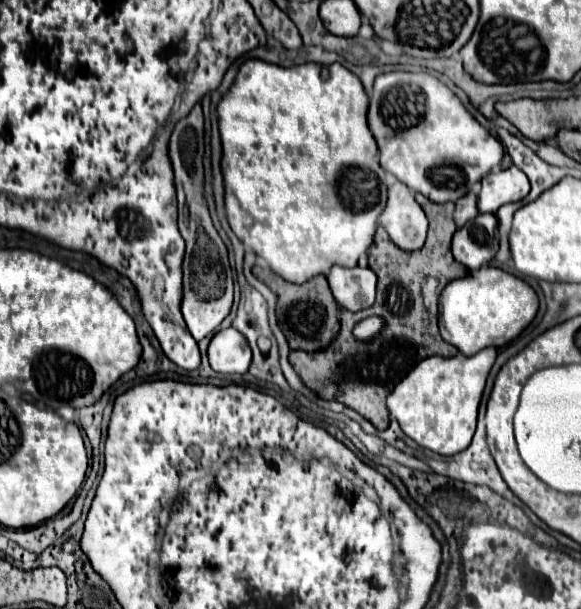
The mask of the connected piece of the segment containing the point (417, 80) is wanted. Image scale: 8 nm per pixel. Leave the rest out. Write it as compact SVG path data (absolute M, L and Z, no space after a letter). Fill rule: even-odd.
M395 71L379 75L373 85L367 121L379 145L381 167L387 173L393 173L411 191L421 193L435 203L457 201L467 195L471 185L481 181L481 177L485 177L491 167L499 165L503 159L503 145L475 121L475 117L463 107L459 97L447 85L429 73Z

